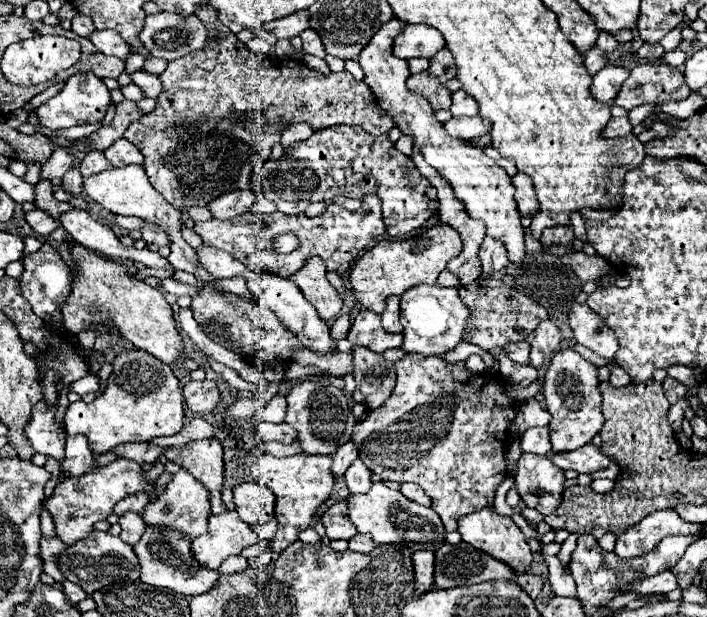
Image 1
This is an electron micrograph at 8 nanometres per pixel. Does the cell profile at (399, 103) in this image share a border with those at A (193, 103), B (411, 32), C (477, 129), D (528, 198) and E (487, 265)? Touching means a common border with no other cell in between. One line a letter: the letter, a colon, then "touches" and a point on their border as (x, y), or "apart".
A: touches (378, 104)
B: touches (393, 44)
C: touches (453, 136)
D: touches (514, 198)
E: touches (503, 242)

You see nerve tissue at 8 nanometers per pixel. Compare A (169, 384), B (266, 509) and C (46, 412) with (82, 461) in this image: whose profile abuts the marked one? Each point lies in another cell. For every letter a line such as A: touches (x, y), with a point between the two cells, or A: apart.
A: touches (87, 442)
B: apart
C: touches (64, 448)

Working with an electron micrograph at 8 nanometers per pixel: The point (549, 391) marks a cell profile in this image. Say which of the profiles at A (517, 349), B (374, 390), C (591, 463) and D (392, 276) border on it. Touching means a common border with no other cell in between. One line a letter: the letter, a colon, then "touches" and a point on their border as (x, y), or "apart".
A: apart
B: apart
C: touches (571, 449)
D: apart

